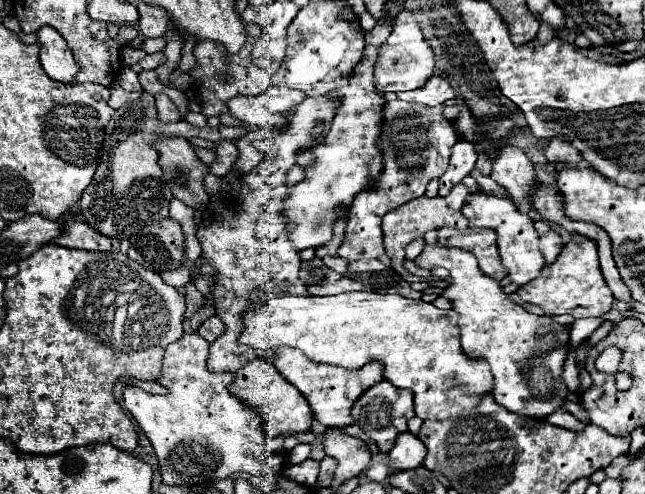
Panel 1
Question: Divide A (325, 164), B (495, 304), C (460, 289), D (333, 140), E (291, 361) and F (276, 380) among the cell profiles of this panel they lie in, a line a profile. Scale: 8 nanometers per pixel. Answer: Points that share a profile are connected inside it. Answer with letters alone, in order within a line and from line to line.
A D
B C
E
F

